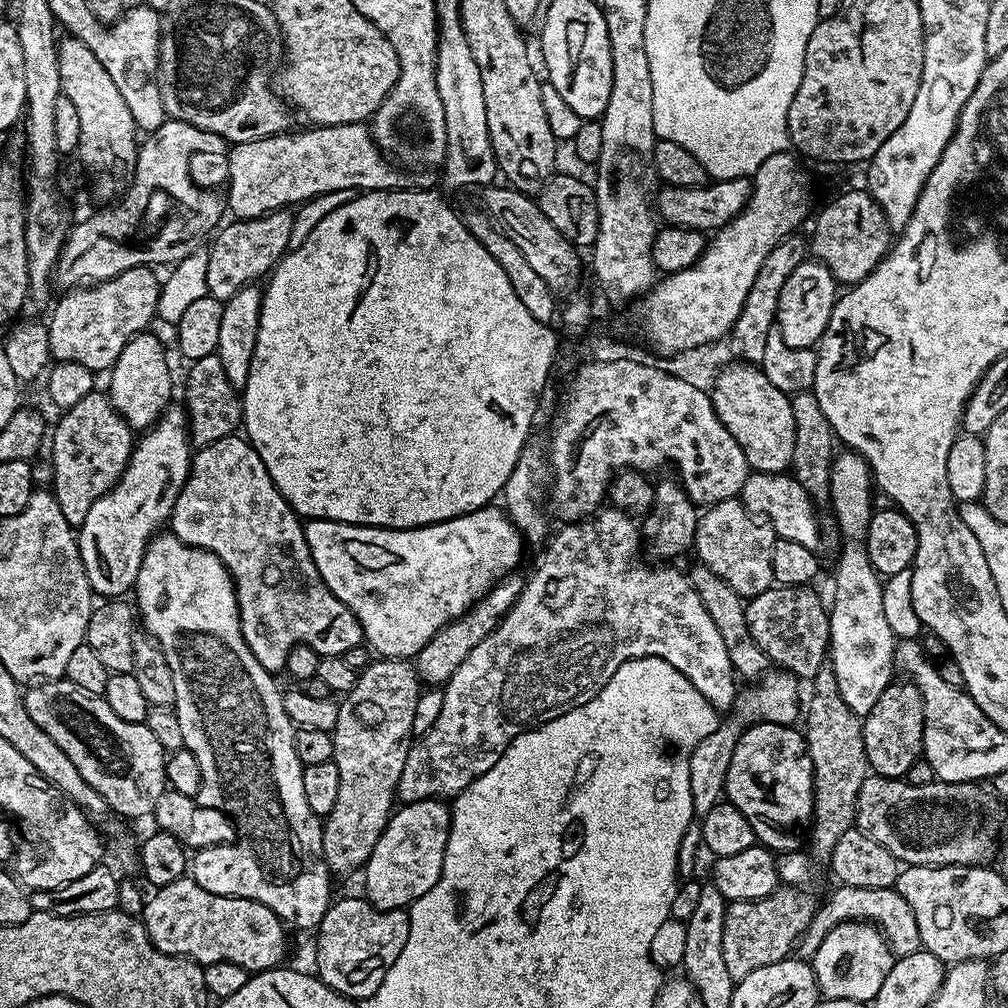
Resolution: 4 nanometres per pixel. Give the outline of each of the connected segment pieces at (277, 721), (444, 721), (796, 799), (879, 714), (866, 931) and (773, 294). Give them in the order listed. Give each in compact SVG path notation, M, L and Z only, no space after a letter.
M164 530L153 536L146 546L142 566L138 570L138 578L136 579L135 596L134 604L138 609L138 616L142 621L143 629L145 626L146 629L144 630L147 635L155 640L156 645L162 650L162 654L166 654L166 662L170 664L170 674L174 674L174 694L176 695L174 711L178 718L178 726L182 726L184 747L190 749L194 754L194 758L198 758L198 770L202 770L202 782L194 799L202 806L226 813L233 824L236 825L236 835L239 843L244 843L244 853L241 854L240 860L220 860L217 864L193 863L190 868L192 880L198 882L198 886L202 886L202 890L210 890L210 894L237 896L254 902L262 902L262 906L274 910L274 914L279 916L285 925L292 927L293 924L296 928L315 930L322 922L330 903L330 897L328 897L330 871L323 858L322 820L321 817L312 813L310 802L306 802L306 790L302 786L304 765L301 764L298 754L294 750L296 728L290 722L290 718L284 709L282 688L276 685L277 677L273 673L267 672L262 666L262 662L258 662L258 658L254 658L254 654L250 654L250 646L246 646L246 638L242 638L240 611L236 601L236 587L232 585L231 572L213 552L207 552L201 548L184 544L177 536L172 535L171 531Z
M604 506L599 512L589 516L587 520L565 523L561 527L564 529L556 537L554 537L555 535L551 537L551 540L553 539L552 545L549 546L548 553L544 556L544 565L532 577L527 577L524 589L521 590L520 596L516 599L516 604L504 615L499 626L486 638L482 638L482 642L478 642L478 646L474 646L474 650L470 650L466 662L462 662L462 666L458 666L458 670L454 670L454 674L448 679L448 683L443 685L444 701L438 720L434 722L433 728L426 735L419 737L411 745L409 753L406 754L406 764L402 769L401 780L397 784L395 793L404 804L413 804L419 800L459 796L463 788L470 786L470 782L474 782L482 774L486 774L486 770L490 770L490 766L494 766L494 762L498 762L498 758L502 758L502 754L508 749L510 742L514 742L514 738L518 738L518 734L528 732L537 724L550 722L554 718L590 702L604 689L606 682L610 682L610 678L614 678L618 666L643 656L653 656L670 662L670 666L677 668L710 702L710 706L716 709L717 713L724 714L732 708L738 695L738 677L732 668L730 654L726 650L726 642L722 642L722 634L718 634L718 626L714 626L714 618L710 618L710 614L706 614L706 606L702 602L702 598L696 593L691 579L685 573L683 576L678 569L668 568L672 566L651 568L650 565L643 564L636 557L640 552L640 528L636 524L639 523L633 517L627 516L622 510Z
M766 723L745 728L726 772L723 795L727 803L746 814L757 841L776 854L797 851L812 827L812 759L805 733L798 729Z
M904 678L888 684L862 723L869 769L878 776L904 778L924 750L924 699L918 686Z
M847 920L845 924L839 924L830 934L826 934L826 938L822 938L810 963L821 997L871 1002L878 990L882 990L882 982L886 982L886 974L890 974L893 959L892 949L888 947L887 940L876 925L862 920Z
M800 234L787 236L770 254L766 254L766 262L762 262L762 270L758 270L758 278L754 278L754 286L750 286L750 294L746 296L746 302L742 306L742 314L734 322L731 332L726 337L726 345L733 352L737 361L747 364L759 365L762 354L766 354L766 337L776 322L778 310L778 294L782 286L786 286L786 278L799 264L804 263L810 244Z

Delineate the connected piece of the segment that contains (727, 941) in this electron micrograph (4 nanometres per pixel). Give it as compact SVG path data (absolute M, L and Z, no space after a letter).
M781 886L771 896L761 900L733 900L726 910L726 926L722 926L722 958L726 958L726 970L730 970L730 978L734 982L746 978L746 974L754 974L754 970L762 970L762 966L770 966L779 960L789 959L799 945L800 937L807 932L818 911L818 900L807 891L795 886Z

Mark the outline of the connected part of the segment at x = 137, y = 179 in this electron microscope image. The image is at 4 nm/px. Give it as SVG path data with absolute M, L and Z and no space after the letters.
M165 119L164 124L149 133L137 149L135 173L131 178L136 183L136 192L132 200L148 204L152 193L164 192L177 205L179 203L202 215L203 220L210 224L216 223L227 209L225 195L214 188L198 187L191 180L188 159L198 152L225 153L227 148L227 142L220 135L202 131L186 122Z

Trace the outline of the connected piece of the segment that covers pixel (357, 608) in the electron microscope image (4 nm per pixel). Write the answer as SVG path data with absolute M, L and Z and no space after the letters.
M485 506L473 512L467 512L464 516L455 516L452 520L427 524L421 528L366 528L362 524L343 524L333 520L309 519L304 524L304 537L306 546L314 558L314 566L318 566L318 574L322 574L322 582L326 582L329 590L358 618L364 631L367 647L377 657L390 660L408 660L416 657L434 638L434 634L438 634L438 630L443 628L449 620L456 620L463 612L467 612L477 600L481 600L485 592L499 584L504 577L513 575L517 571L516 567L519 566L520 559L524 556L524 548L526 549L526 541L520 529L513 524L507 511L500 506Z

